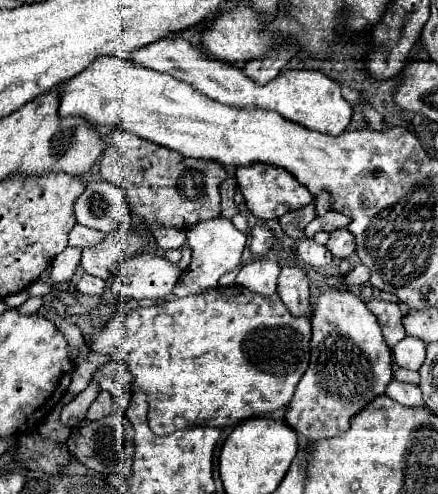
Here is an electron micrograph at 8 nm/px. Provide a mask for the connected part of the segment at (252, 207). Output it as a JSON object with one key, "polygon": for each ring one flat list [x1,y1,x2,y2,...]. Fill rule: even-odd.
{"polygon":[[265,163,241,165,235,169,235,175,237,175,237,183,241,187,241,193,245,197,247,209,259,219,265,219,265,221,279,219,281,215,301,209,313,201,311,193,301,183,297,183,297,179,289,171,279,169,275,165,265,165]]}

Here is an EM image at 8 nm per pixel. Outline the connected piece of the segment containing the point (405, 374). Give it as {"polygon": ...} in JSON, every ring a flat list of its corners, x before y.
{"polygon":[[397,367,397,369,395,369,395,379,401,381,401,383,413,383,413,385,419,385,419,373,417,373,417,371,407,371,407,369]]}

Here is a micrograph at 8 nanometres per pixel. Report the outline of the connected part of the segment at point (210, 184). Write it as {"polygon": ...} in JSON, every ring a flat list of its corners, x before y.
{"polygon":[[117,131,107,143,99,167,101,177,127,195,137,223,149,225,151,221,159,221,165,227,189,229,203,219,219,217,219,185,227,179,227,171,215,161,187,159,129,131]]}

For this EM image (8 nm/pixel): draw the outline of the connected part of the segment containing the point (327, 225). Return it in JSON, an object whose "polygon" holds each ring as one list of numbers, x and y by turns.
{"polygon":[[327,211,323,217,315,217,307,229,305,229,305,235,307,237,313,237,315,233,319,231,327,231,327,233,333,233,337,229,343,229,349,225,349,217,345,217,343,213,339,211]]}

